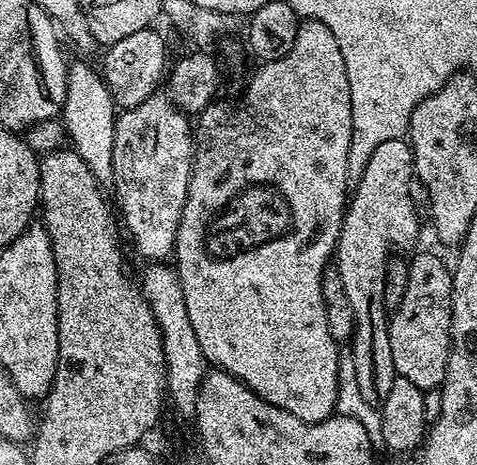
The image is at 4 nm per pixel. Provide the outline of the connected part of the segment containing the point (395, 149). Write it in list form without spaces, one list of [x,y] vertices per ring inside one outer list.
[[[404,137],[378,143],[357,181],[360,182],[357,185],[355,182],[354,192],[344,210],[344,225],[336,240],[334,266],[341,276],[356,320],[356,329],[350,340],[350,356],[358,388],[366,403],[379,407],[397,377],[394,355],[390,355],[389,314],[384,308],[384,280],[390,260],[388,252],[395,241],[414,240],[420,229],[416,205],[411,197],[414,186],[412,146]]]

